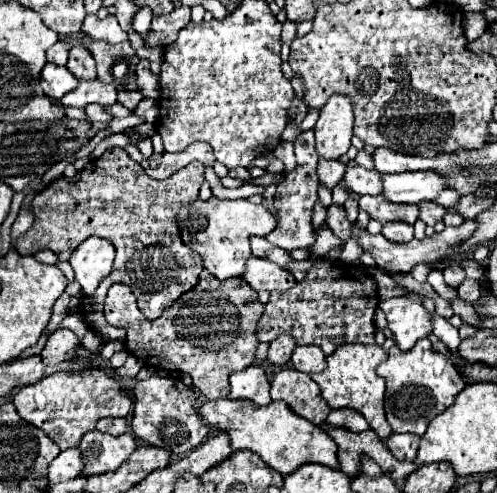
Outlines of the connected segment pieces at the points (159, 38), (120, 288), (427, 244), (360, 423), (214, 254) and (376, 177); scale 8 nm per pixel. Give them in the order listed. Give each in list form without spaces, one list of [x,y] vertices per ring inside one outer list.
[[[182,5],[174,9],[170,15],[154,17],[152,19],[152,31],[146,37],[148,47],[166,47],[172,45],[180,33],[182,27],[190,23],[190,7]]]
[[[114,283],[108,291],[104,315],[110,325],[126,329],[126,349],[130,355],[138,357],[148,369],[168,369],[188,373],[194,381],[196,391],[206,399],[228,397],[230,385],[228,377],[234,371],[242,371],[254,363],[254,353],[258,347],[256,323],[264,313],[262,303],[246,303],[238,307],[238,319],[228,321],[220,315],[220,303],[210,301],[192,301],[190,325],[184,325],[180,319],[172,319],[168,313],[148,321],[136,307],[136,297],[130,287],[124,283]]]
[[[470,219],[470,221],[464,221],[460,227],[446,227],[442,233],[434,233],[432,237],[424,237],[420,241],[412,239],[410,243],[390,243],[384,235],[370,235],[368,231],[360,231],[356,225],[352,227],[352,235],[360,239],[360,245],[364,247],[364,251],[368,251],[376,259],[378,267],[382,267],[384,271],[402,271],[402,273],[406,273],[406,271],[412,271],[420,263],[436,263],[436,261],[440,263],[440,259],[448,253],[448,249],[454,243],[460,243],[462,239],[468,239],[472,235],[474,227],[476,227],[476,221]]]
[[[342,409],[342,411],[330,411],[326,423],[330,427],[346,427],[348,431],[354,431],[354,433],[362,433],[362,431],[368,431],[370,425],[362,419],[362,415],[350,411],[350,409]]]
[[[210,197],[208,201],[196,199],[186,215],[176,215],[178,229],[184,245],[202,257],[204,267],[218,279],[240,277],[246,269],[246,259],[252,255],[250,237],[268,235],[276,227],[276,215],[264,207],[254,205],[248,199],[218,199]]]
[[[348,167],[344,175],[348,191],[358,195],[380,195],[382,193],[382,175],[378,171],[366,171],[362,167]]]

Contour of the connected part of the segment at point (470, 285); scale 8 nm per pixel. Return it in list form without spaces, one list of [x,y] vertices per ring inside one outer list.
[[[466,279],[460,287],[458,287],[458,297],[466,303],[476,303],[478,297],[480,297],[480,283],[478,281],[472,281],[472,279]]]

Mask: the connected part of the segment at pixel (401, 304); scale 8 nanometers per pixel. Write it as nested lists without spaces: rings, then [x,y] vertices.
[[[394,297],[380,301],[380,309],[384,311],[388,327],[394,333],[394,341],[402,351],[410,351],[418,339],[432,333],[432,315],[418,301]]]

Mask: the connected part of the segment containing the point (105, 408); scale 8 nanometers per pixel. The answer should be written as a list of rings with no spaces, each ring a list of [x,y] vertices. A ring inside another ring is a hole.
[[[90,365],[86,371],[60,371],[40,379],[34,385],[26,385],[16,393],[14,407],[24,421],[46,431],[64,449],[78,447],[82,435],[94,431],[94,423],[102,417],[128,417],[132,401],[122,395],[118,381],[104,371]]]

